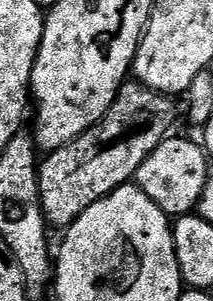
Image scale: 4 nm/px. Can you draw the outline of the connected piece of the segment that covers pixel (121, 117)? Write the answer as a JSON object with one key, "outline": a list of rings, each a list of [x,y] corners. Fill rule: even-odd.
{"outline":[[[139,81],[125,82],[110,109],[89,131],[84,131],[74,141],[43,156],[40,164],[40,200],[44,218],[53,228],[71,227],[78,216],[90,209],[90,205],[105,199],[114,189],[131,184],[135,180],[136,170],[142,165],[142,161],[146,161],[146,157],[150,157],[150,153],[154,153],[157,145],[163,143],[169,134],[172,103],[173,100],[169,96],[162,95],[159,91],[151,91]]]}

